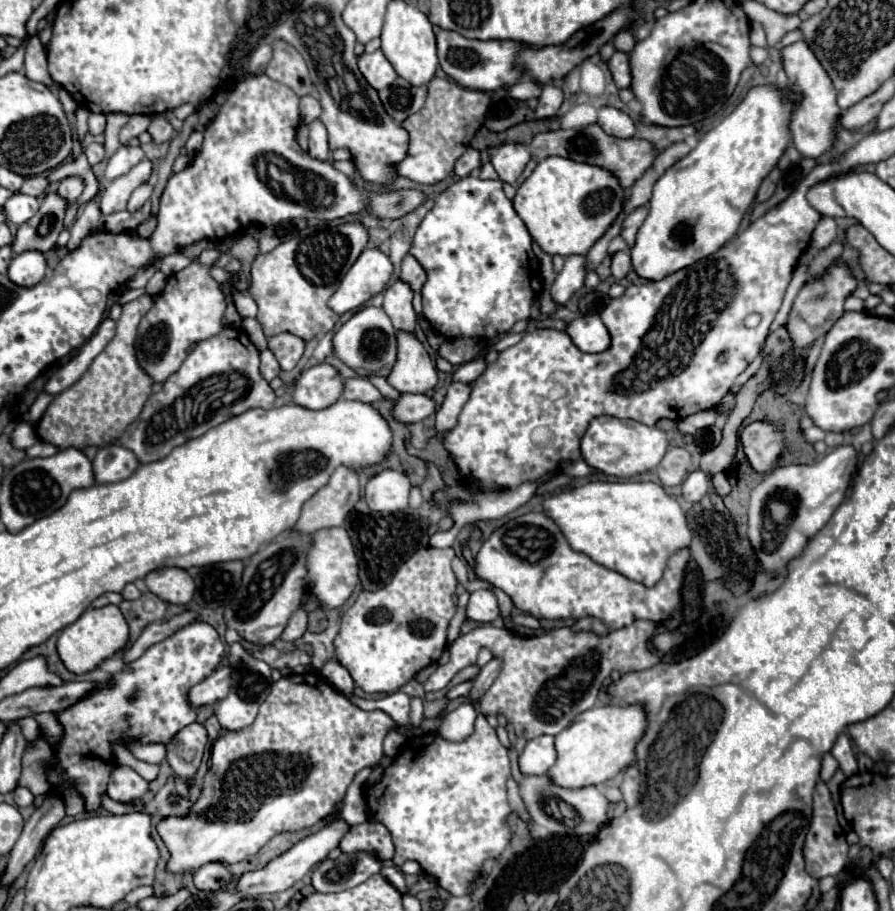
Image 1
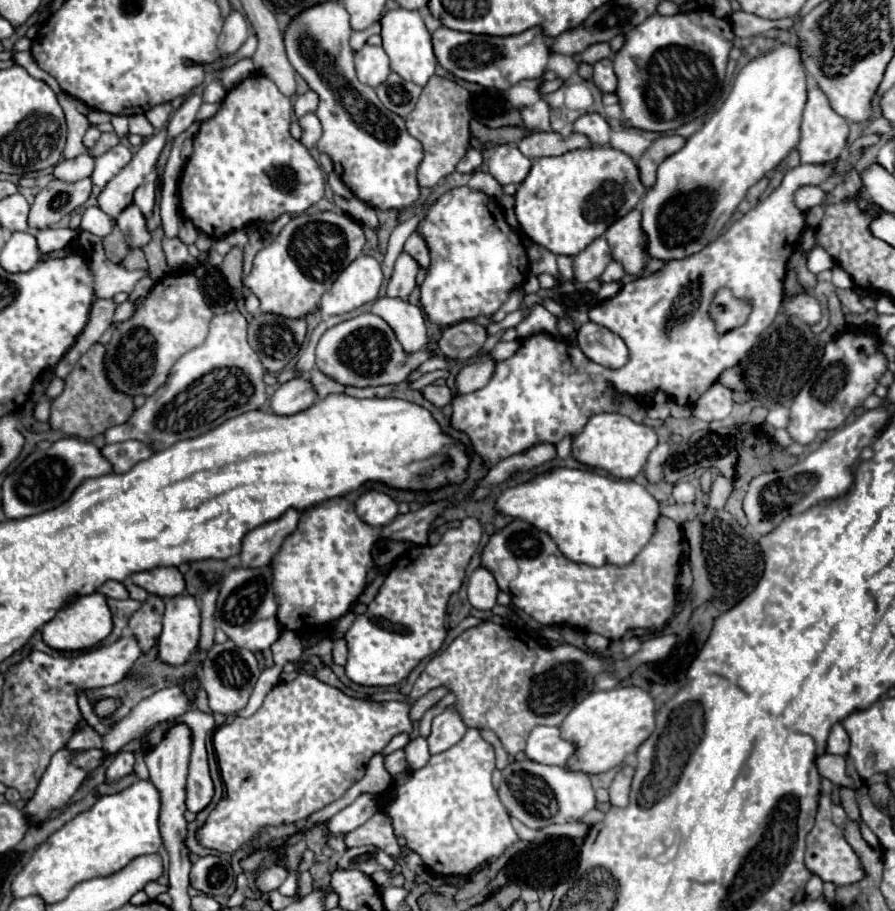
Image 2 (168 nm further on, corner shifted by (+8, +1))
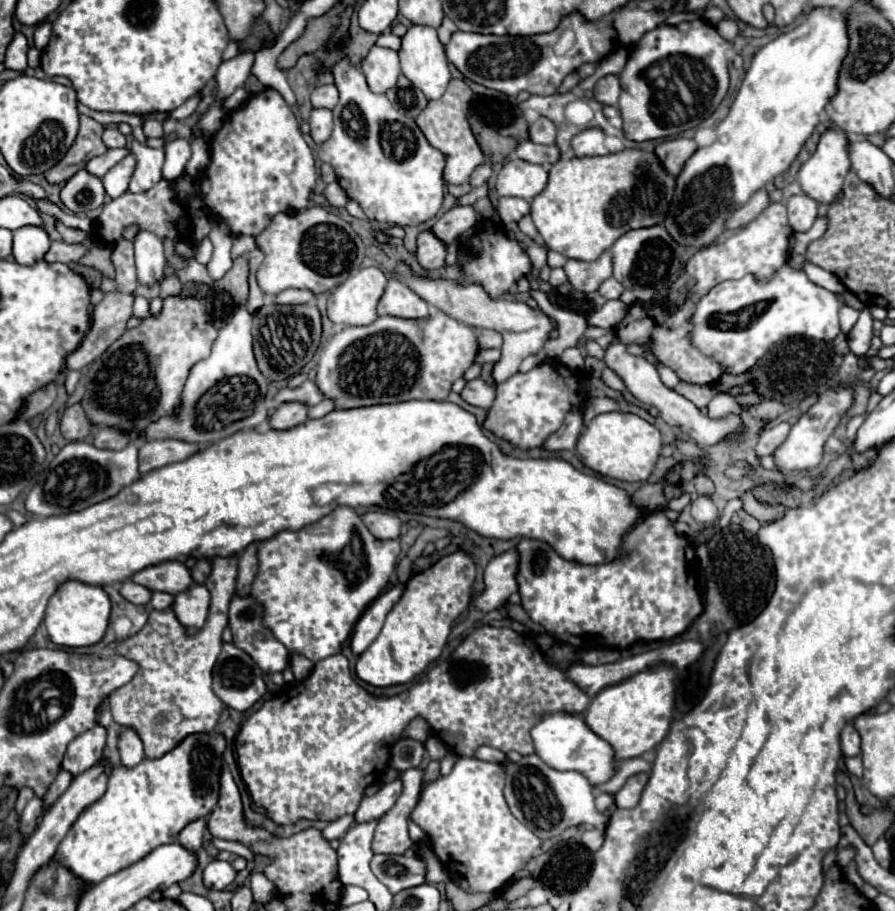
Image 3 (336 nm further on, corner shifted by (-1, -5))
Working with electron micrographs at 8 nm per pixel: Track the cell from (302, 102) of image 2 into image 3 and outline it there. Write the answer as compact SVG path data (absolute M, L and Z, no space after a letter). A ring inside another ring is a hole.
M334 84L330 86L318 86L312 90L312 106L314 108L334 108L338 104L338 88Z

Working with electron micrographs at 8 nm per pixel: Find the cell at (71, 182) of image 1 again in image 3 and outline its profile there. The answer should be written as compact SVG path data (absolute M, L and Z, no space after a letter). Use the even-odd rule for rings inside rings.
M114 148L114 150L106 150L102 156L98 158L92 158L88 164L86 164L86 170L90 170L90 174L102 178L114 164L118 164L124 156L128 156L130 150L128 148Z

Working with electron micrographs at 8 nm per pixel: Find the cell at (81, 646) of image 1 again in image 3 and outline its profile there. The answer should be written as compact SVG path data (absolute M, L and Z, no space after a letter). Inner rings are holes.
M66 580L58 586L54 596L48 602L48 608L44 612L44 626L48 632L48 638L56 646L90 646L102 640L106 626L110 618L110 598L100 586L84 584L80 580Z

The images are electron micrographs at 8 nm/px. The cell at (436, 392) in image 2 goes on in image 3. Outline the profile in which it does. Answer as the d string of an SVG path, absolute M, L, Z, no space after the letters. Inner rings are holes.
M476 378L476 380L470 380L466 384L466 388L462 390L462 398L468 402L468 404L474 404L474 406L482 406L482 408L490 408L492 402L494 402L494 388L484 382L482 378Z

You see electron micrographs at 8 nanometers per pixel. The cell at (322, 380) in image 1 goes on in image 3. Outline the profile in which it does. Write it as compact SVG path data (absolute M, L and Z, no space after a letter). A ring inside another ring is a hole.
M286 402L274 410L270 416L270 428L272 430L288 430L302 422L306 422L306 410L308 406L298 406L298 402Z

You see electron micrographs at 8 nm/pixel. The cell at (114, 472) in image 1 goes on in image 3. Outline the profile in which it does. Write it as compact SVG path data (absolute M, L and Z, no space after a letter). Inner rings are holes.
M176 438L144 442L140 448L140 474L148 474L172 462L182 462L192 454L196 454L200 448L202 448L200 444L184 442Z

